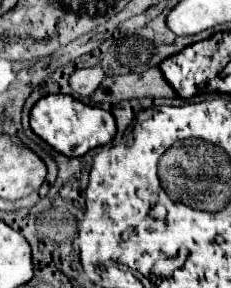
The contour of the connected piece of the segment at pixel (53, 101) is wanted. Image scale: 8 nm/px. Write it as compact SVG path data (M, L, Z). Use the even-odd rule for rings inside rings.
M48 94L42 96L30 112L30 128L36 136L48 142L54 150L64 156L84 156L88 150L112 142L116 134L114 116L98 106L88 106L68 94Z

